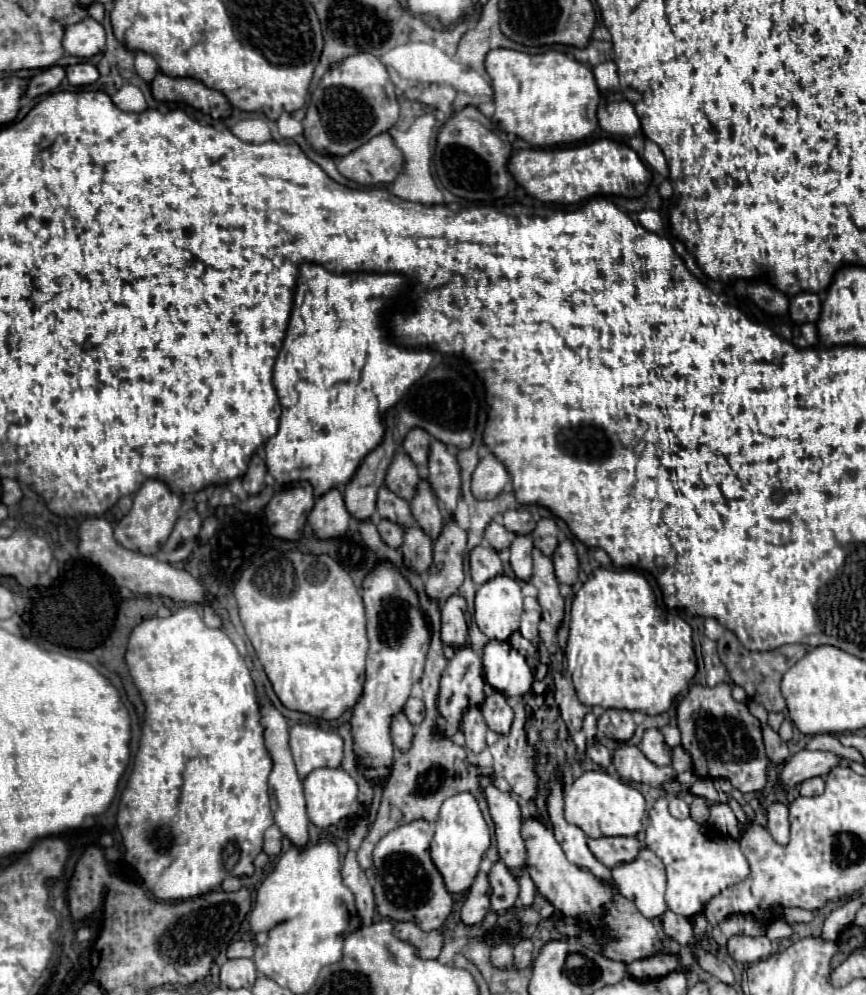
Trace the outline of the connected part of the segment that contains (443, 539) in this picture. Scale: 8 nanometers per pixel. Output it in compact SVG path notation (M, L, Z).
M448 517L440 537L434 543L434 563L428 569L426 593L432 599L444 601L450 595L458 593L458 587L464 581L462 561L466 551L466 531Z

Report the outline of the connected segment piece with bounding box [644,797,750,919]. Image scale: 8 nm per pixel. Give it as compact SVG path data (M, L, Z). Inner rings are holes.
M656 799L654 807L650 809L650 823L646 827L644 843L650 851L654 851L668 875L668 889L666 889L666 903L668 909L684 915L686 919L694 919L694 915L702 913L704 907L712 897L716 897L722 889L744 881L750 873L748 861L740 851L738 841L722 839L714 835L712 829L696 823L692 817L688 819L674 819L668 811L668 799Z

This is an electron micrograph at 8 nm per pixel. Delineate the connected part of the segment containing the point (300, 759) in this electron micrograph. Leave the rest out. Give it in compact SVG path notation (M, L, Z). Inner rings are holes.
M294 725L290 729L290 749L300 779L306 779L318 767L340 767L344 757L342 737L318 725Z

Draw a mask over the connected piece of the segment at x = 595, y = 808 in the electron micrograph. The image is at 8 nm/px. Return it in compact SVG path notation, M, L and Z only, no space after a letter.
M586 771L564 793L564 817L568 823L580 827L588 837L636 835L644 817L644 795L632 785L606 771Z

